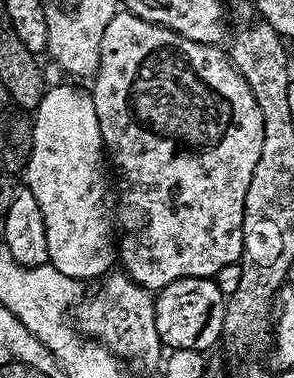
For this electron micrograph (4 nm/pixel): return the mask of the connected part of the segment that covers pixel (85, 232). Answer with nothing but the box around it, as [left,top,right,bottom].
[23,84,115,282]

